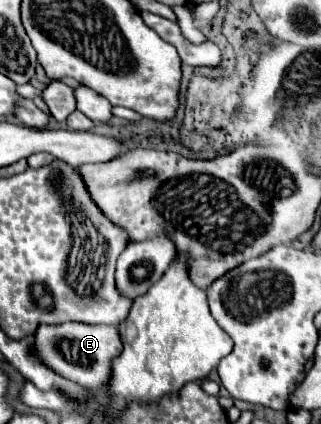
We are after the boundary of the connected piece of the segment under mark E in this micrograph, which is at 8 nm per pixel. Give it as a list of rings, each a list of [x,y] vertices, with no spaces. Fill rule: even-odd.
[[[64,322],[56,326],[42,324],[34,332],[32,354],[58,376],[68,378],[86,388],[100,388],[108,380],[110,360],[120,354],[120,338],[116,326],[82,322]]]

